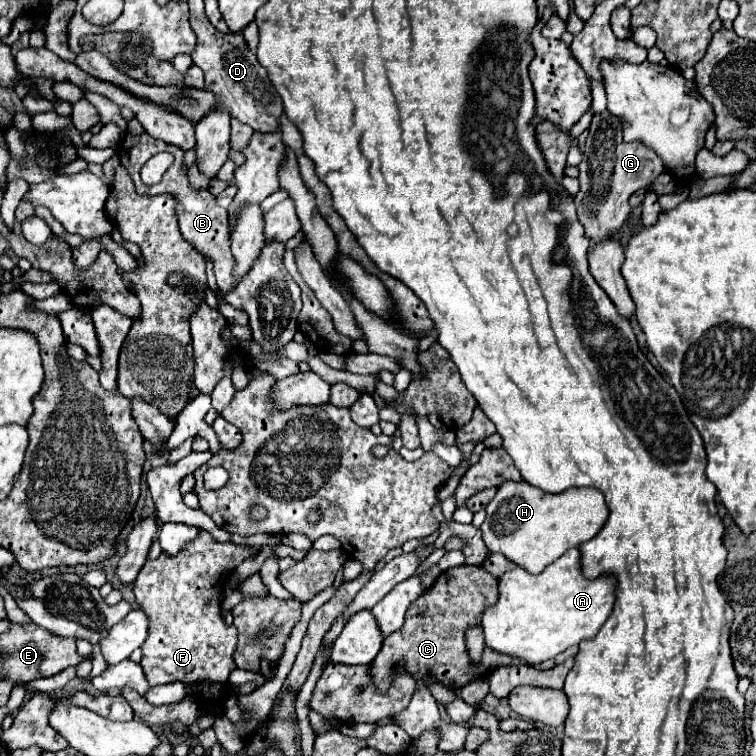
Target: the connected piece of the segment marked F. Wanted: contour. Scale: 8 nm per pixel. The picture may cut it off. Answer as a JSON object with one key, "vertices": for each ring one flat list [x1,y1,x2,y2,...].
{"vertices":[[200,531,194,541,180,549,178,555,170,557,168,553,160,553,158,559,148,559,134,583,134,595,140,609,148,615,148,637,142,645,142,669,150,685,164,683,194,683,200,679,210,679,216,683,226,683,228,675,236,669,232,653,236,651,238,631,226,625,220,617,220,605,224,597,224,589,218,589,226,577,238,567,244,559,248,559,252,547,234,545,234,543,218,543,210,533]]}

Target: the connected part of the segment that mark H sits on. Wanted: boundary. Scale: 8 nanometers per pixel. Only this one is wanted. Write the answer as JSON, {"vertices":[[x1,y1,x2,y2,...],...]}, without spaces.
{"vertices":[[506,481,486,507,482,539,490,553,502,553,512,563,538,575,568,549,590,541,606,523,608,507,604,495,592,487,566,489,562,493,544,493,526,481]]}

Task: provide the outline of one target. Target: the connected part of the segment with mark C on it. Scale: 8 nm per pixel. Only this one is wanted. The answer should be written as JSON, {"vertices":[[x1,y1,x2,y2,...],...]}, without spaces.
{"vertices":[[460,565,442,571,440,579,436,579,430,589,426,589,414,603,410,603,402,629,384,639,382,649,376,655,374,667,370,671,376,687,380,687,380,691,388,689,394,675,392,669,400,657,406,659,406,669,414,675,418,687,424,687,424,677,434,675,442,685,458,689,464,687,470,679,478,675,488,675,500,665,516,665,516,659,510,659,508,655,498,655,492,649,484,649,480,665,472,665,468,661,464,631,468,625,480,625,482,611,488,605,496,603,496,595,496,579,482,567]]}

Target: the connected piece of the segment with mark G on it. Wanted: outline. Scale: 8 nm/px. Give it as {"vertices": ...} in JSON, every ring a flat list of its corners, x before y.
{"vertices":[[610,111,596,113,592,117,584,159,580,163,580,193,574,197,578,219,586,229,586,235,592,241,606,239,618,231,628,219,632,207,628,205,628,197,638,189,648,187,658,173,664,171,662,159,640,141,624,143,622,139,622,121,616,119]]}

